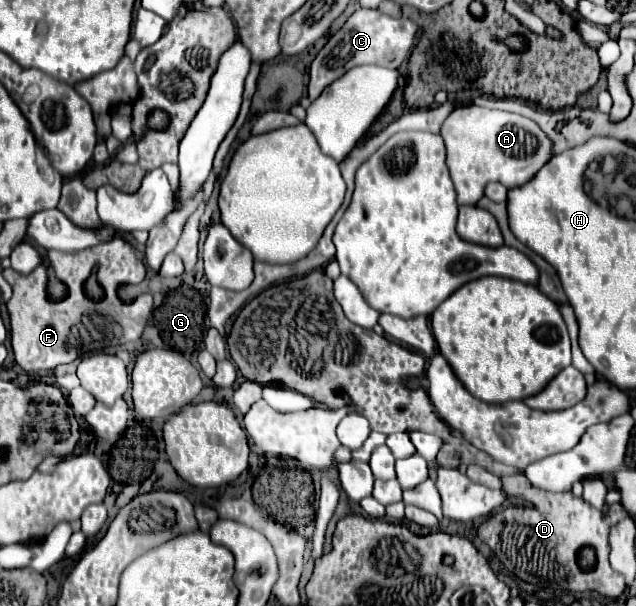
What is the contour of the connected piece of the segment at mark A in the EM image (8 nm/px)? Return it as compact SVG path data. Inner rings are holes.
M477 105L455 109L445 119L441 127L441 137L447 147L447 167L451 171L451 179L457 191L457 205L477 205L489 181L497 181L505 185L507 189L525 185L553 157L553 141L533 119L517 115L517 113L507 113L507 111L491 111L491 109L477 107Z

